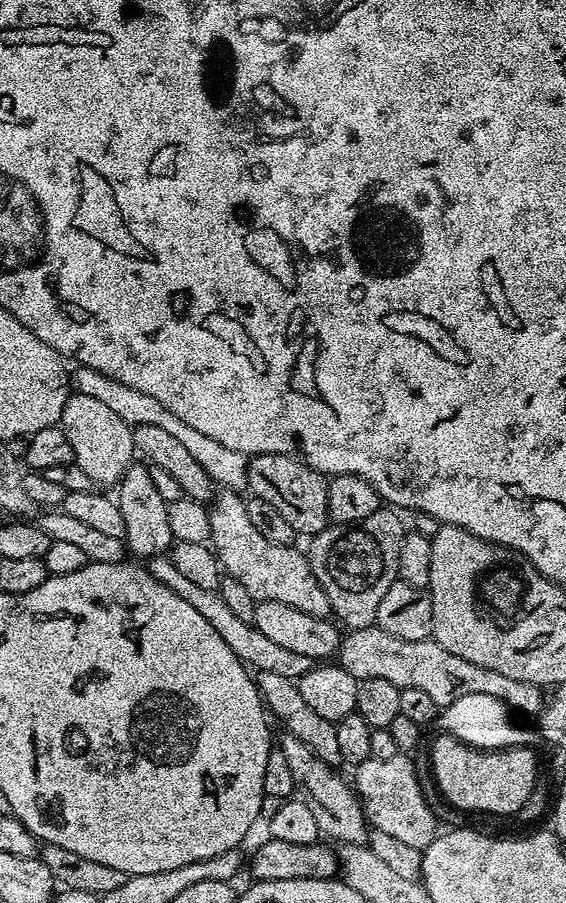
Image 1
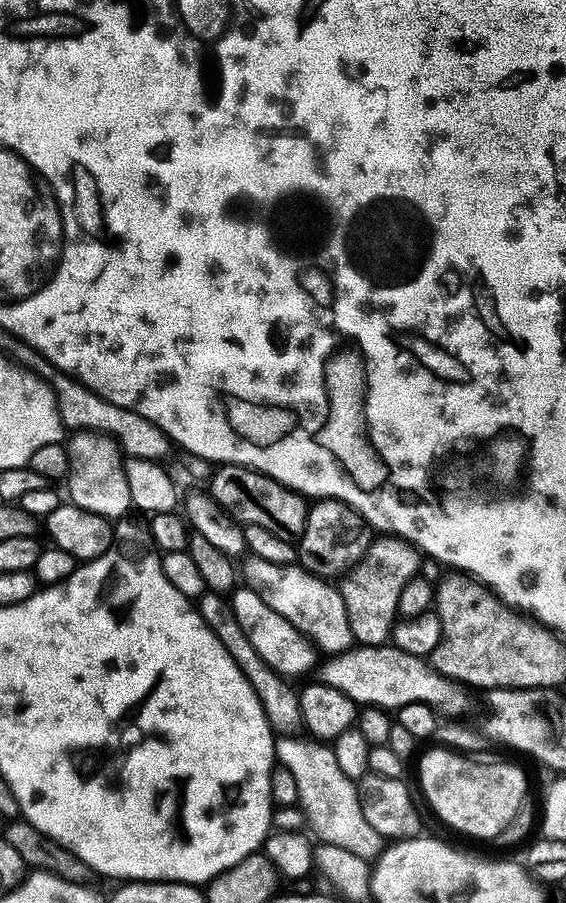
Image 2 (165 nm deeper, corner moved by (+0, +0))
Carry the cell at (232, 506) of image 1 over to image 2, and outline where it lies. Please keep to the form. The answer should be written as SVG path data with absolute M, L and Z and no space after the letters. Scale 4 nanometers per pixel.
M249 555L244 562L243 583L253 588L258 598L270 606L270 610L278 610L278 614L282 614L290 626L297 628L307 640L312 641L321 653L335 654L353 647L350 618L346 618L346 602L335 583L307 572L299 563L275 564L254 555Z

